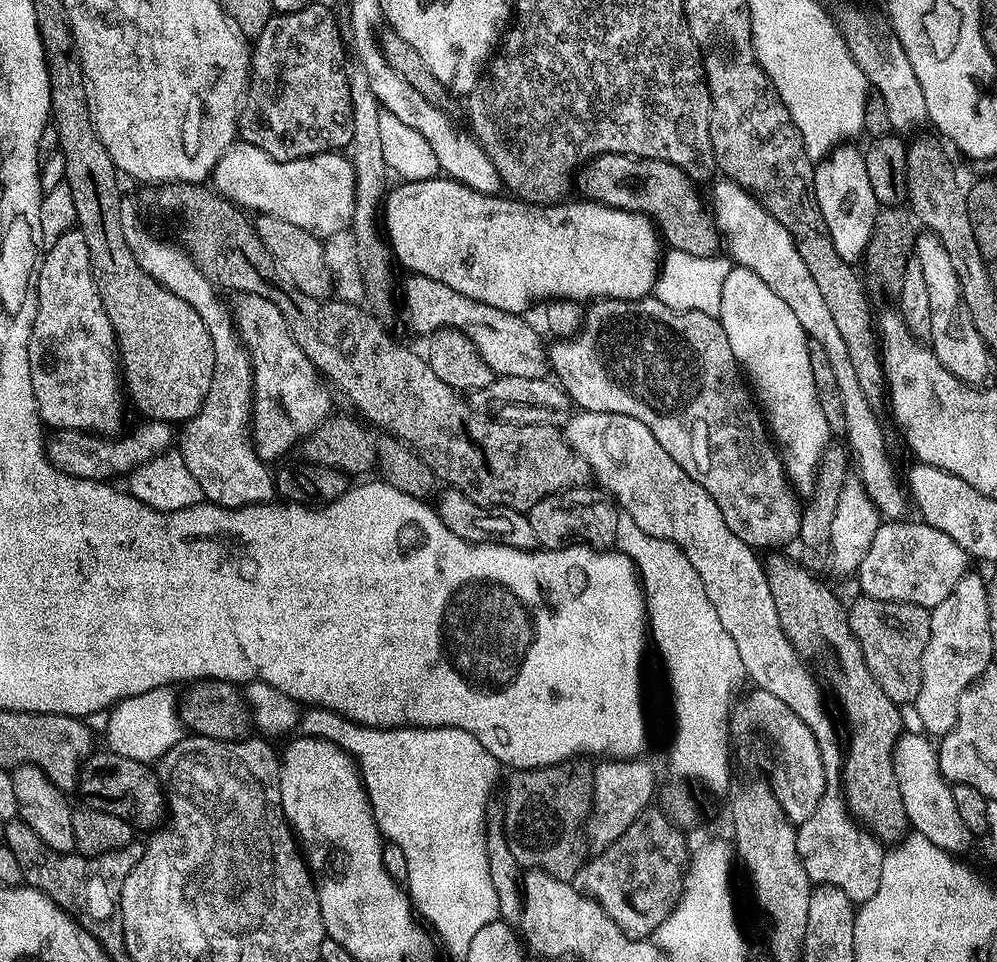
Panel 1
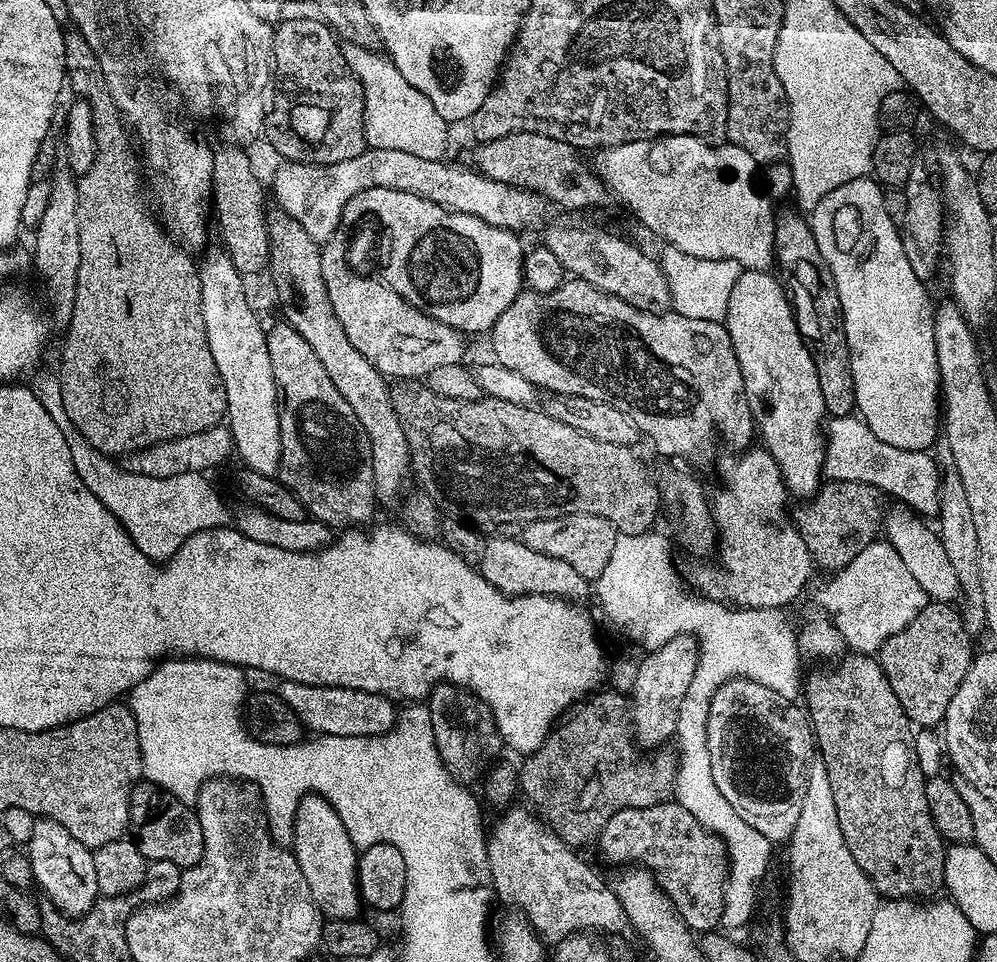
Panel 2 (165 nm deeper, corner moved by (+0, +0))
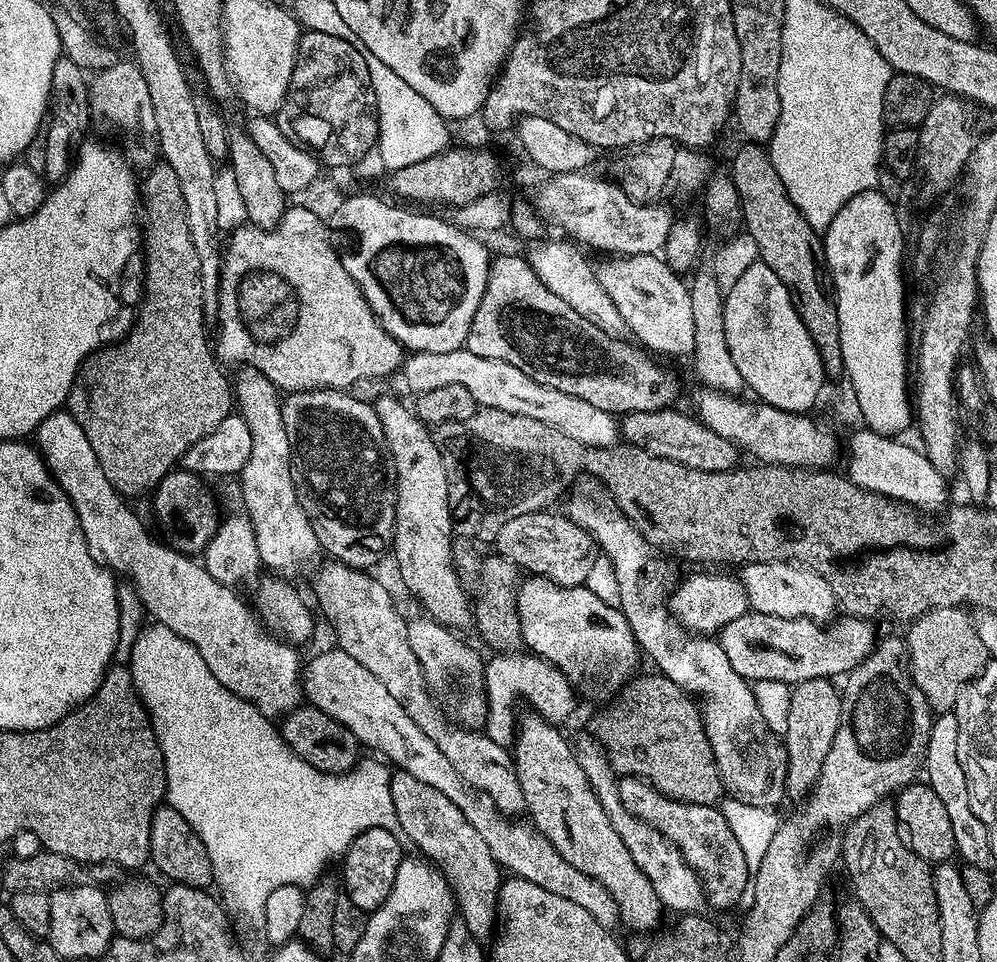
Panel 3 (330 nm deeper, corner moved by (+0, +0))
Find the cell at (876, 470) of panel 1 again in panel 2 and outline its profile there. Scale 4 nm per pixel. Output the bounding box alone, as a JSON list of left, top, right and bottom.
[882,506,961,604]

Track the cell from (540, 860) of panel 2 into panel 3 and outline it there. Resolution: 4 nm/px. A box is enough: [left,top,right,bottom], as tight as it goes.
[312,562,524,818]

